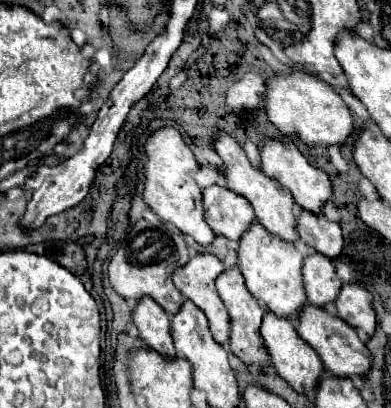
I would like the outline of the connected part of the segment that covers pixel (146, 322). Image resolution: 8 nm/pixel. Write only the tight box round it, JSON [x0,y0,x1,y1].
[134,302,176,358]

